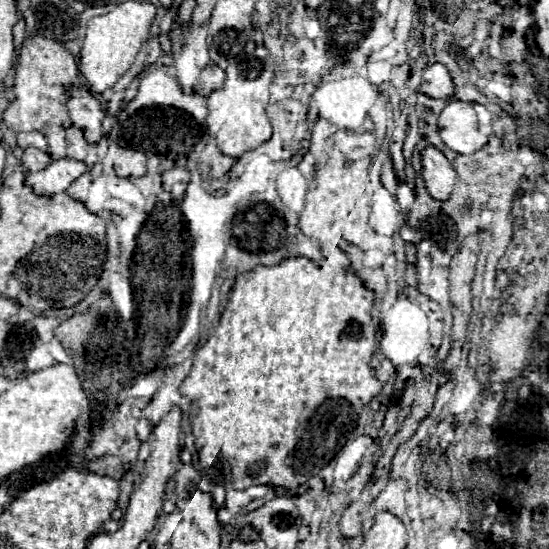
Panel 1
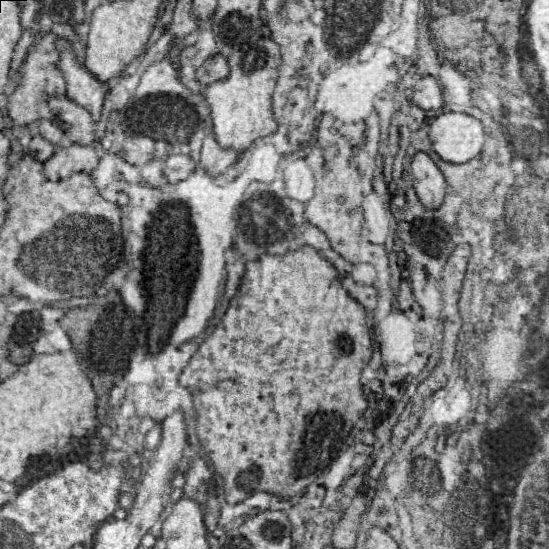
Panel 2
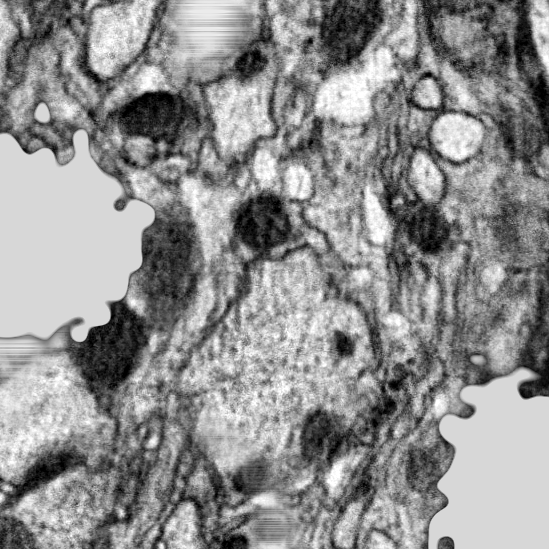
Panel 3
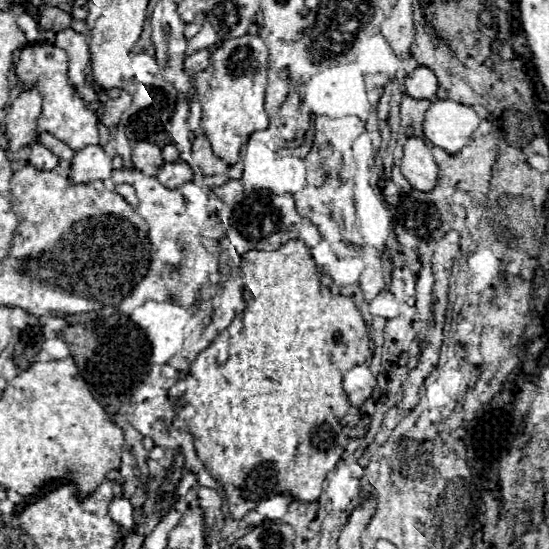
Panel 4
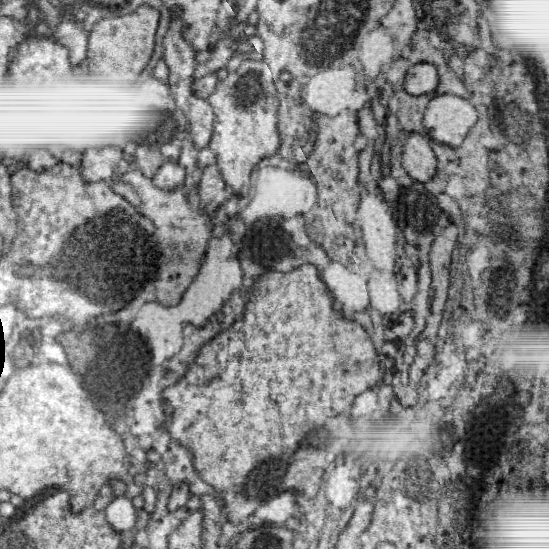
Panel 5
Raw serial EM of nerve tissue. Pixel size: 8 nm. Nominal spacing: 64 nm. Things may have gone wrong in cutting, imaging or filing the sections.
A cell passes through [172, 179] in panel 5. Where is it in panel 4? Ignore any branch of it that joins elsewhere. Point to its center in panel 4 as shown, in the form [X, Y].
[173, 174]

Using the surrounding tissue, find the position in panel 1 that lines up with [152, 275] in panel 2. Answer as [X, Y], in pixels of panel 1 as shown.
[145, 287]

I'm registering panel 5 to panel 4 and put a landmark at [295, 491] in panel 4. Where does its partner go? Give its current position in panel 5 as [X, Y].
[295, 494]

